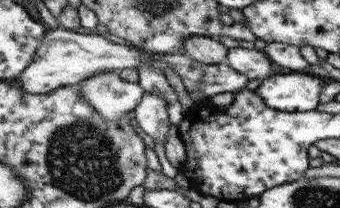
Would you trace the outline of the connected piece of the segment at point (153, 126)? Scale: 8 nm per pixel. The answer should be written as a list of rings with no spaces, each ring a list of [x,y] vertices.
[[[144,92],[133,111],[137,126],[163,147],[170,125],[164,96],[161,93]]]

